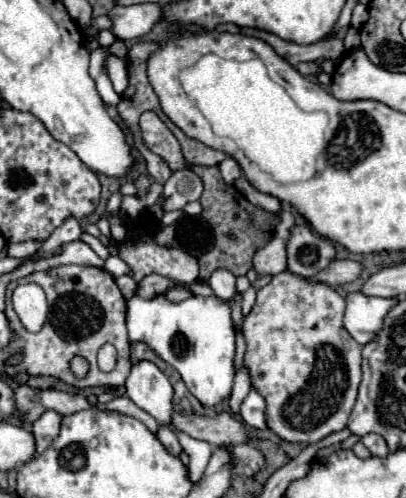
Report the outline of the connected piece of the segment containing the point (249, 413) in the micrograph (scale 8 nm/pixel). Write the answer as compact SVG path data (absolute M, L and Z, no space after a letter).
M251 390L241 404L241 418L251 428L265 428L265 400Z

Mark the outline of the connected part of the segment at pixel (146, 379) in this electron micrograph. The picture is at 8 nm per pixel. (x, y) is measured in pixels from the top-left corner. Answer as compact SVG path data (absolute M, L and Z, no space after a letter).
M143 360L135 364L125 380L125 390L127 396L161 426L177 432L177 428L173 428L173 386L153 362Z

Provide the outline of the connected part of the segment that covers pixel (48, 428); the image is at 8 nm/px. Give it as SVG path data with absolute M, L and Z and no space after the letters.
M45 412L41 418L37 418L33 424L31 424L31 434L35 436L35 454L41 454L53 440L55 436L59 434L59 426L61 426L61 414L57 412Z

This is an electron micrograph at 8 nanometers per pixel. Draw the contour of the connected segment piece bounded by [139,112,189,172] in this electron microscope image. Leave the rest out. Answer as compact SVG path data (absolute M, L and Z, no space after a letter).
M145 112L141 116L139 128L141 128L143 144L151 152L161 156L173 172L179 172L181 168L189 168L189 164L185 164L185 158L183 158L181 146L177 144L177 138L169 132L169 128L153 112Z

